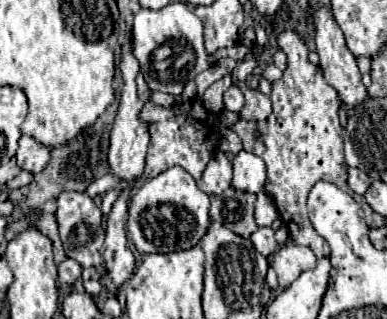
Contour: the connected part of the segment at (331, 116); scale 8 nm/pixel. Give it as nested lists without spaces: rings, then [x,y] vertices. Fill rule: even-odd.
[[[283,30],[277,36],[277,44],[287,54],[287,68],[283,70],[283,76],[271,84],[271,102],[273,102],[271,116],[264,122],[259,122],[258,125],[252,121],[239,119],[231,126],[231,130],[241,136],[243,150],[247,150],[251,154],[257,154],[265,162],[265,166],[267,166],[265,192],[275,200],[275,206],[277,206],[277,210],[281,214],[281,222],[289,230],[289,238],[295,244],[311,248],[317,258],[323,258],[323,256],[329,256],[331,250],[329,250],[329,244],[325,240],[321,240],[321,236],[313,230],[313,226],[311,226],[311,222],[307,218],[305,200],[307,200],[307,194],[313,188],[313,184],[319,182],[319,180],[333,182],[333,184],[337,184],[337,186],[341,186],[343,190],[349,192],[349,186],[347,186],[347,164],[345,164],[345,158],[343,158],[343,138],[341,138],[343,128],[341,128],[339,116],[337,116],[337,110],[339,110],[341,102],[339,102],[337,90],[333,90],[333,86],[329,86],[325,82],[325,76],[321,74],[321,68],[307,60],[309,48],[307,48],[303,36],[297,30]],[[255,128],[261,131],[263,135],[261,140],[257,140],[253,136]]]

